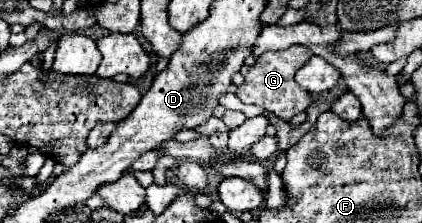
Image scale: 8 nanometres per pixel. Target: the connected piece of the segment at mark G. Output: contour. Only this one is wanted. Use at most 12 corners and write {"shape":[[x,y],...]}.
{"shape":[[304,46],[266,52],[236,96],[282,120],[310,106],[294,74]]}

